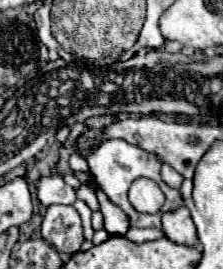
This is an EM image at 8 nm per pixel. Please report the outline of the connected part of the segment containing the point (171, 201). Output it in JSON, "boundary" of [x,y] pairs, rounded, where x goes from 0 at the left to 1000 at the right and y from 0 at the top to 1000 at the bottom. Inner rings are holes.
{"boundary":[[[475,517],[439,539],[422,539],[395,576],[386,576],[386,599],[404,613],[404,643],[430,673],[430,688],[475,717],[475,732],[529,762],[574,807],[583,807],[583,836],[610,836],[610,844],[717,844],[726,836],[726,792],[744,784],[780,784],[798,777],[807,762],[825,762],[825,740],[807,725],[798,703],[771,703],[753,695],[726,665],[717,665],[717,599],[700,584],[673,584],[673,569],[655,569],[646,554],[610,546],[610,539],[583,539],[574,524],[547,524],[547,517]],[[628,658],[664,658],[682,673],[709,680],[709,695],[726,703],[726,717],[744,725],[744,755],[726,762],[726,777],[700,792],[700,799],[664,799],[664,792],[610,792],[610,777],[583,762],[574,747],[574,703],[583,703],[583,680],[601,665],[628,665]]]}

